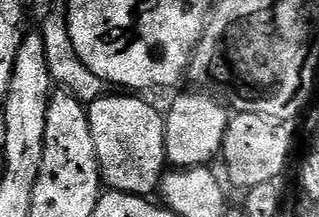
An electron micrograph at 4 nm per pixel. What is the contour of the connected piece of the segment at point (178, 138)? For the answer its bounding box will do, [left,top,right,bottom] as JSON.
[164,93,230,168]

